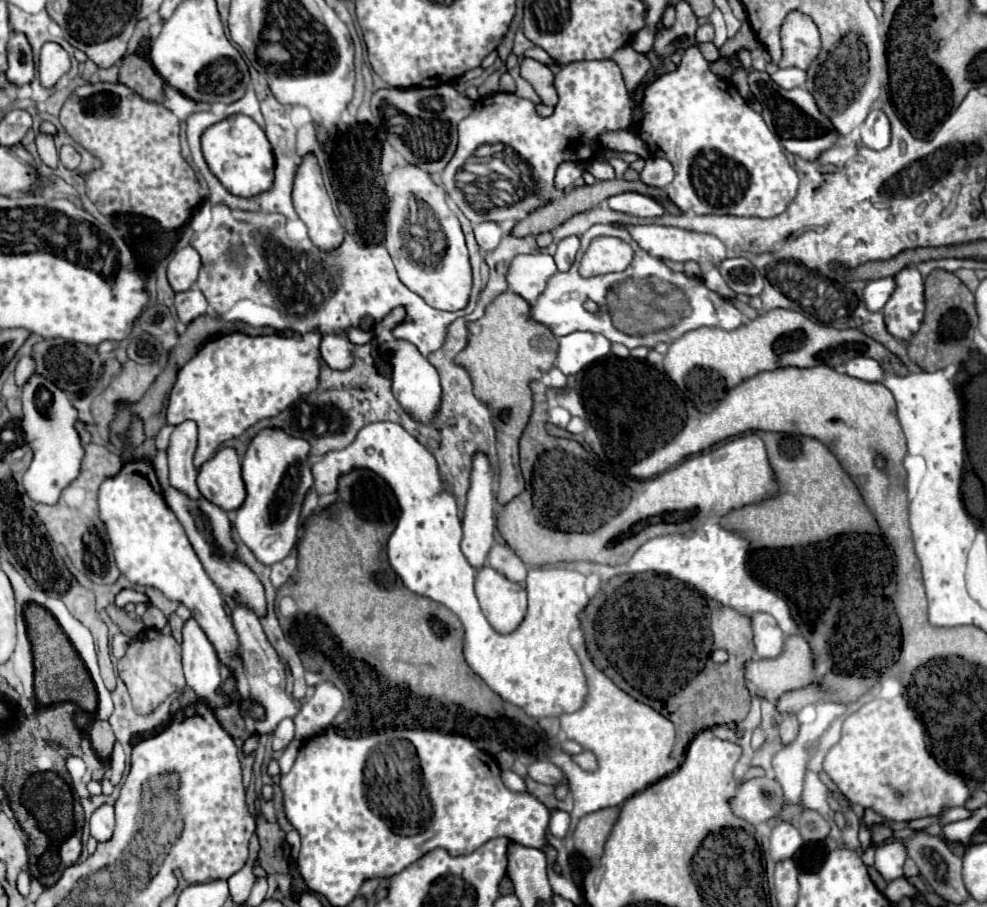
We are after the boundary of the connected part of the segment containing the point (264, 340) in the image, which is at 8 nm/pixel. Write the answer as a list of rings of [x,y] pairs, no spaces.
[[[312,329],[298,337],[250,337],[234,331],[208,341],[200,353],[178,371],[168,401],[166,423],[180,425],[190,419],[198,425],[196,467],[210,459],[224,441],[242,435],[260,419],[282,413],[292,401],[316,389],[322,367],[322,335],[320,329]]]

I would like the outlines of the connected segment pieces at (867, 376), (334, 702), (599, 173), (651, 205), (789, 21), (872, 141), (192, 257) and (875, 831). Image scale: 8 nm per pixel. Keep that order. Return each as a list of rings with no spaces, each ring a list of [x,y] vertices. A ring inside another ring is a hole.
[[[856,357],[856,359],[848,361],[848,365],[844,365],[844,369],[850,377],[856,377],[856,379],[862,379],[868,383],[882,383],[884,381],[884,371],[882,371],[880,363],[870,357]]]
[[[324,681],[316,687],[314,695],[300,707],[300,713],[294,717],[296,739],[308,741],[326,731],[330,721],[342,709],[342,691],[332,683]]]
[[[592,159],[592,161],[588,161],[586,169],[588,169],[598,181],[614,179],[614,169],[612,169],[610,163],[606,163],[606,161],[596,161],[596,159]]]
[[[618,193],[608,197],[608,207],[618,211],[618,213],[626,213],[626,215],[634,215],[634,217],[660,217],[664,213],[662,205],[646,195],[640,193]]]
[[[788,15],[782,25],[782,59],[778,67],[808,69],[820,53],[820,33],[808,15]]]
[[[872,109],[868,119],[862,123],[860,133],[862,133],[862,145],[866,145],[868,149],[876,149],[876,151],[884,149],[890,143],[888,117],[882,111]]]
[[[184,247],[176,251],[172,261],[168,263],[168,281],[174,291],[186,291],[196,283],[200,269],[200,255],[194,247]]]
[[[874,825],[872,827],[873,846],[878,848],[881,843],[893,834],[892,830],[887,830],[885,825]]]

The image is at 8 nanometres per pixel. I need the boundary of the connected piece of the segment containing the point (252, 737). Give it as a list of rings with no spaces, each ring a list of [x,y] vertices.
[[[248,731],[248,737],[246,737],[246,741],[244,741],[244,745],[242,745],[242,753],[244,755],[250,755],[250,753],[254,753],[256,749],[258,749],[258,741],[260,741],[260,735],[258,735],[258,731]]]

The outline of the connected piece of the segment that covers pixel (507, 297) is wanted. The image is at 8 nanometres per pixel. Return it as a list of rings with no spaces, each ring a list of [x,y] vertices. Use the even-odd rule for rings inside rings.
[[[512,291],[498,295],[488,307],[482,319],[470,323],[468,345],[456,355],[456,363],[468,369],[476,397],[488,401],[494,413],[498,461],[500,461],[500,489],[498,503],[506,505],[524,491],[524,479],[518,463],[518,441],[530,421],[532,413],[532,389],[530,383],[540,379],[544,371],[550,371],[556,361],[558,337],[542,323],[530,317],[530,303]]]

